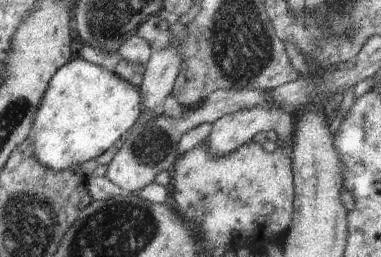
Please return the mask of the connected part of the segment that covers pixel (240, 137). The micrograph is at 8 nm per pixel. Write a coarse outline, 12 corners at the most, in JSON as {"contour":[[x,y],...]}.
{"contour":[[272,103],[227,114],[211,124],[213,155],[226,156],[268,130],[291,154],[295,127]]}

